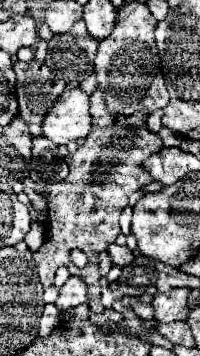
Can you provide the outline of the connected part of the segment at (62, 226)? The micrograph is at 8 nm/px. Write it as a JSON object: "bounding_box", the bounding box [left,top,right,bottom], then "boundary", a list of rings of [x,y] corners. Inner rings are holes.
{"bounding_box":[33,89,163,299],"boundary":[[[95,89],[95,93],[91,95],[91,133],[87,135],[85,145],[71,153],[71,159],[67,157],[67,179],[47,187],[47,235],[51,237],[47,237],[41,249],[33,253],[43,287],[51,287],[57,267],[71,265],[69,253],[73,249],[83,251],[87,255],[87,267],[79,269],[77,275],[81,275],[81,279],[87,283],[89,299],[101,297],[99,259],[95,257],[105,251],[121,233],[119,215],[127,207],[129,195],[141,185],[151,183],[149,173],[145,173],[139,163],[141,159],[149,157],[149,153],[157,153],[157,149],[161,149],[163,145],[159,135],[145,129],[147,115],[109,115],[103,95],[105,93],[101,89]]]}

